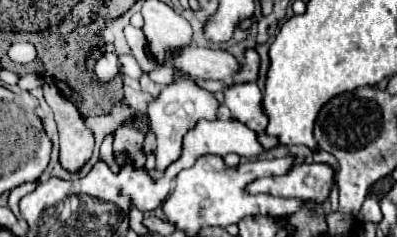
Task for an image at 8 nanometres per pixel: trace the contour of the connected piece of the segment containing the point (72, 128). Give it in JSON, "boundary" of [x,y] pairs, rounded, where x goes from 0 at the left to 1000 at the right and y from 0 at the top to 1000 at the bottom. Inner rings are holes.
{"boundary":[[[131,350],[108,354],[111,409],[128,447],[151,565],[151,684],[166,717],[191,726],[232,650],[237,565],[207,506],[189,447]]]}

